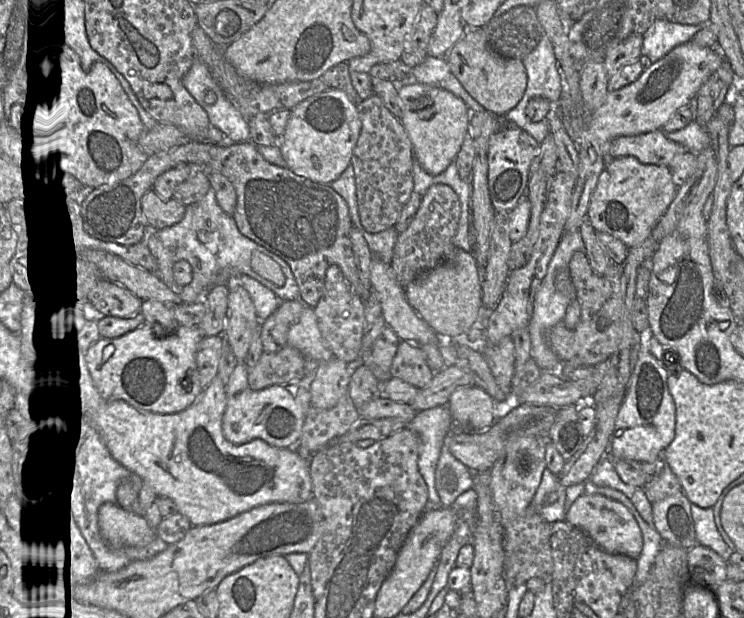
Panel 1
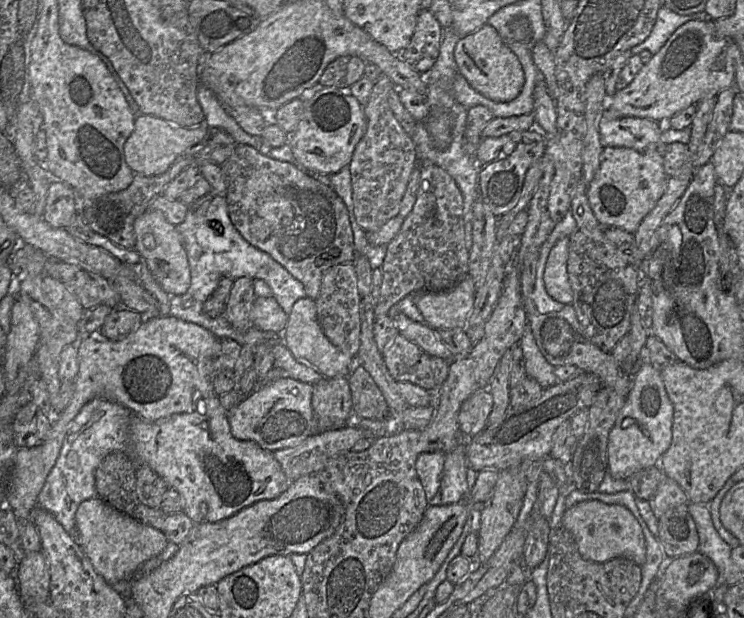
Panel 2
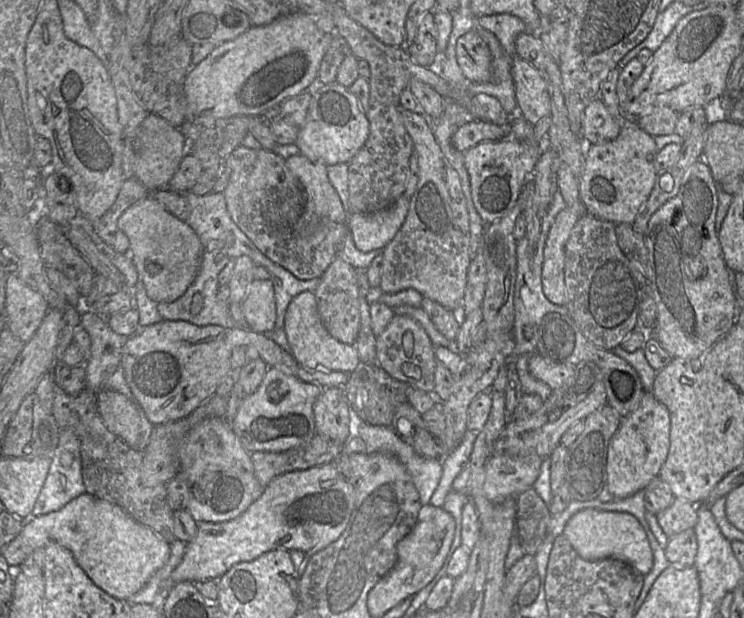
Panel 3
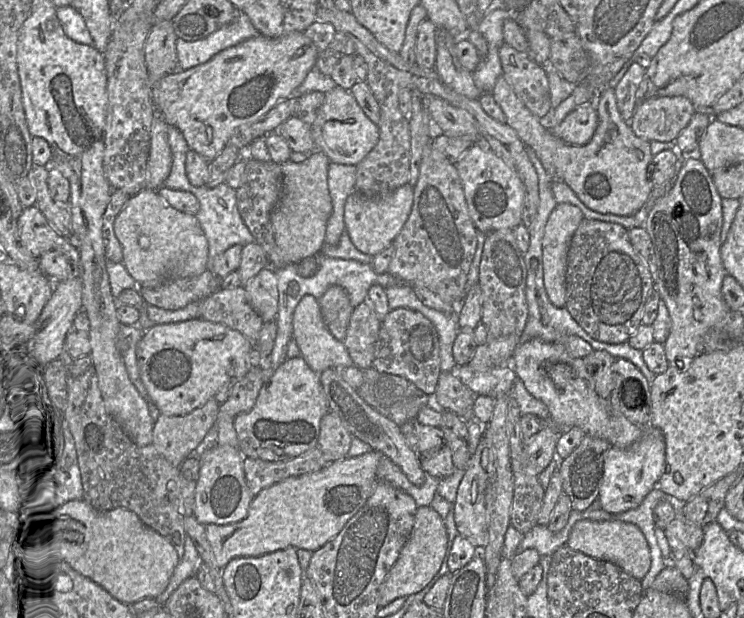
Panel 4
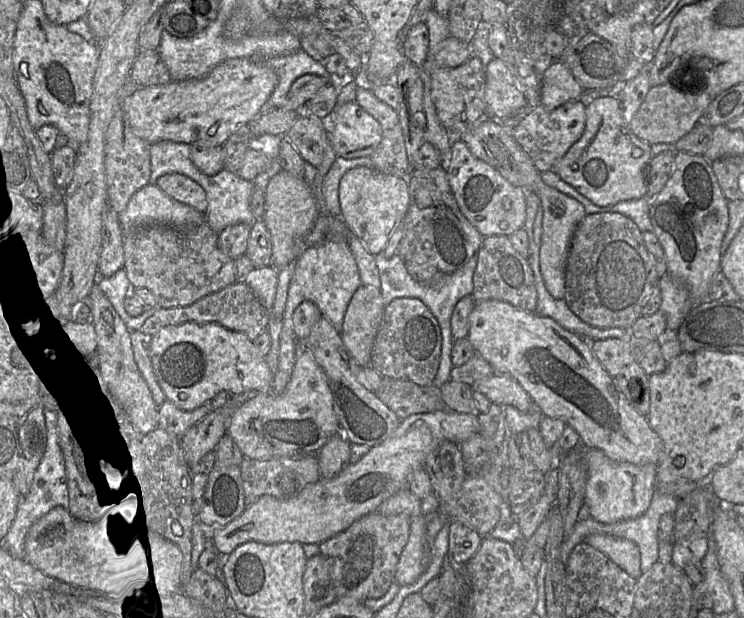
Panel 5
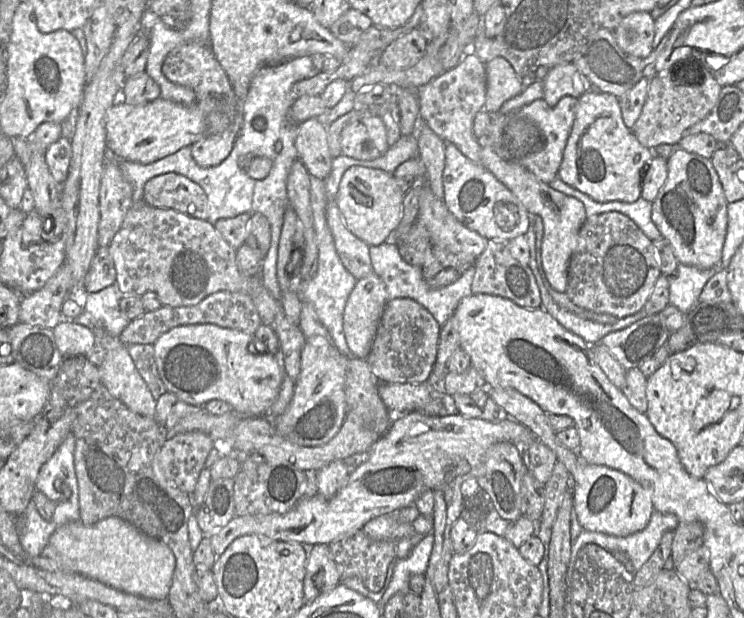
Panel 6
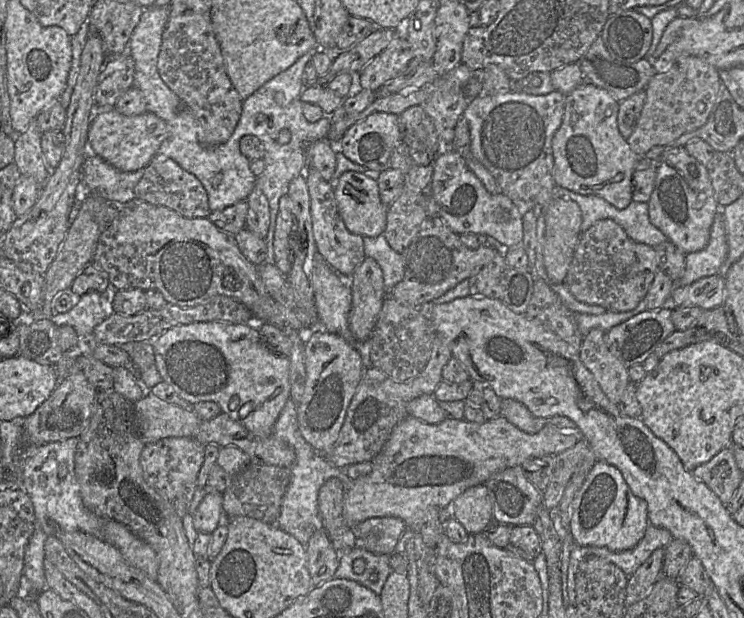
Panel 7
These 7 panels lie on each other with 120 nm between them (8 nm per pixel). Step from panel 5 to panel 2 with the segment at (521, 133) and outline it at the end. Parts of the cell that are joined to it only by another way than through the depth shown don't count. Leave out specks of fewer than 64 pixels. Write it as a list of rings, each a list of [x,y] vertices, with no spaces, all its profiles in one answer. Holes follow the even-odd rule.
[[[604,115],[599,121],[600,142],[603,148],[661,149],[665,146],[660,142],[661,130],[656,121],[635,117],[608,118]]]

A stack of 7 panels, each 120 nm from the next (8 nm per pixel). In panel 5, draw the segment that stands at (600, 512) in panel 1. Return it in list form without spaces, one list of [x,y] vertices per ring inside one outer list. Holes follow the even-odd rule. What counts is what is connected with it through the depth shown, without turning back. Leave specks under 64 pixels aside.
[[[606,534],[588,535],[584,542],[604,553],[614,564],[636,581],[642,575],[640,551],[634,542]]]

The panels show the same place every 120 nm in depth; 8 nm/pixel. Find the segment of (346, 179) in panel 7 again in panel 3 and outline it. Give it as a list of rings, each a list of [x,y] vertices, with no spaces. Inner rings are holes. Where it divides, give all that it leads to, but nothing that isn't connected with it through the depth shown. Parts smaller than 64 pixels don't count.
[[[402,195],[387,209],[349,214],[346,224],[356,248],[362,252],[383,250],[404,223],[410,198]]]

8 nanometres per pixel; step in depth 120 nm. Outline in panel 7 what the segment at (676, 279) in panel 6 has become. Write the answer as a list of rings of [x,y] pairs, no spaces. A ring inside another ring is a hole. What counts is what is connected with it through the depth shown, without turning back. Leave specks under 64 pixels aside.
[[[720,209],[713,221],[707,246],[700,251],[686,254],[685,272],[679,281],[675,281],[676,284],[687,286],[702,278],[717,275],[727,254],[728,242]]]

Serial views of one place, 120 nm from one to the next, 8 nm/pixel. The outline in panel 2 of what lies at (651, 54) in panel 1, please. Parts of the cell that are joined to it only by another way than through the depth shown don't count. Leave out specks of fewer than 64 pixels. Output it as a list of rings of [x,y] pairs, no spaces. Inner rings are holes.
[[[666,7],[658,9],[655,24],[649,36],[639,45],[633,47],[631,55],[639,55],[647,50],[655,55],[676,31],[677,28],[691,20],[711,20],[706,11],[691,15],[679,15]]]

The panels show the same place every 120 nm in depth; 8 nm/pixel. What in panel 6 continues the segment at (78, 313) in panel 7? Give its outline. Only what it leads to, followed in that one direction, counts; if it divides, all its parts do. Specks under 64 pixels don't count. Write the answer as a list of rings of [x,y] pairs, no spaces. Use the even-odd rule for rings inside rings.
[[[116,284],[95,293],[87,293],[86,304],[75,318],[60,315],[61,322],[74,322],[93,330],[102,326],[111,336],[119,337],[131,321],[119,310],[119,300],[126,296]]]

